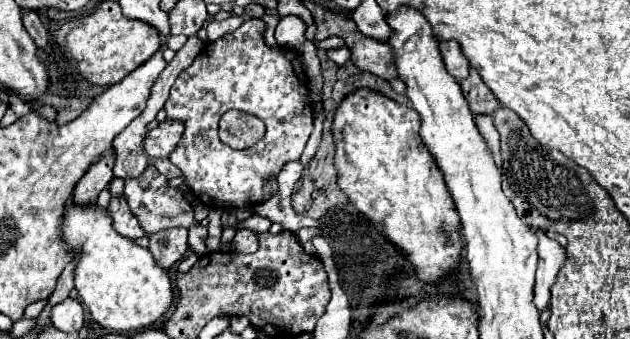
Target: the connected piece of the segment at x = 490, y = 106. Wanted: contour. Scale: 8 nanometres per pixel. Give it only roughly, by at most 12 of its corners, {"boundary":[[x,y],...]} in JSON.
{"boundary":[[475,68],[461,82],[469,108],[493,114],[497,98],[481,82]]}

